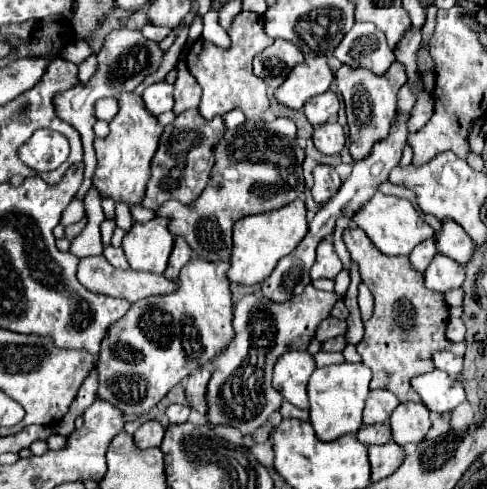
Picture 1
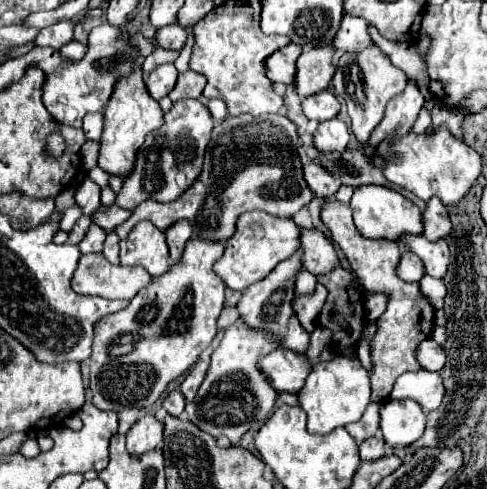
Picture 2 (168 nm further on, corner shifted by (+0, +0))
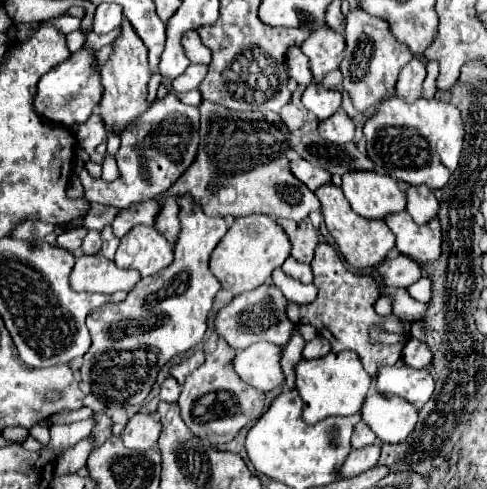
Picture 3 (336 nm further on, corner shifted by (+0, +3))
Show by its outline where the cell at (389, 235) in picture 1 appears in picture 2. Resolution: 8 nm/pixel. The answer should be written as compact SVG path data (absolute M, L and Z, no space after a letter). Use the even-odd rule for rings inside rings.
M370 185L370 187L354 189L350 207L354 211L356 229L368 239L386 239L386 241L400 243L400 239L404 235L422 235L424 233L420 209L412 201L408 201L406 197L402 197L400 193L396 193L388 187Z

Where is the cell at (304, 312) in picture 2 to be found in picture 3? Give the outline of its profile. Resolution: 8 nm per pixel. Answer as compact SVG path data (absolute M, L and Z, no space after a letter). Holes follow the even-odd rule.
M274 270L272 272L272 280L274 284L282 290L282 294L288 298L288 300L294 300L298 304L306 304L306 302L312 302L314 296L316 296L316 288L314 284L302 284L298 280L294 280L292 276L284 274L282 270Z

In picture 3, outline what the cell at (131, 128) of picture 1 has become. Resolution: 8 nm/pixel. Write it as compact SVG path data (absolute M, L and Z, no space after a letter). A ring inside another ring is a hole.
M126 18L122 20L120 28L122 28L120 36L112 42L112 54L100 70L102 100L100 100L100 106L98 106L98 112L104 118L108 130L116 130L116 132L122 132L122 128L130 120L136 120L142 112L146 112L146 108L148 108L146 86L148 86L148 80L150 80L148 48L138 38L136 30L132 28L132 24Z

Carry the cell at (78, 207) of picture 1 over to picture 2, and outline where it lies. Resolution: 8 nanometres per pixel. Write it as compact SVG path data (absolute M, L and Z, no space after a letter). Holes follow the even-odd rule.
M88 177L80 183L76 195L74 195L76 205L80 207L82 215L92 217L98 209L100 209L100 187L96 183L92 183Z

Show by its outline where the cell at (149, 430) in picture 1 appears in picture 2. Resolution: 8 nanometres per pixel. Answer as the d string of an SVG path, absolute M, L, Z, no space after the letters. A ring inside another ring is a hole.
M146 413L128 431L126 447L132 455L148 453L150 449L156 449L162 443L162 433L164 433L164 425L152 413Z

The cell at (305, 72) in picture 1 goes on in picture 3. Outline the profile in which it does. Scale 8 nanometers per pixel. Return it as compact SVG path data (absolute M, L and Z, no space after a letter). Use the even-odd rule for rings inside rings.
M328 26L318 28L302 44L302 52L310 58L310 70L314 80L320 80L326 72L336 70L344 58L344 36Z

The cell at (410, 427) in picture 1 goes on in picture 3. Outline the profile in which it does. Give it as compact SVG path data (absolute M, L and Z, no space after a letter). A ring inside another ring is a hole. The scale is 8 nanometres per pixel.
M380 392L368 394L360 414L368 428L388 444L404 440L418 420L418 412L412 404L398 400L398 396L382 396Z

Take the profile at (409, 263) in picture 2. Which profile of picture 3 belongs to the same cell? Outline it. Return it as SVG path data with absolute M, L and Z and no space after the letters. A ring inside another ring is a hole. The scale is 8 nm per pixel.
M398 256L394 260L384 260L378 266L378 274L384 280L384 286L390 288L408 288L410 284L422 278L420 266L410 256Z

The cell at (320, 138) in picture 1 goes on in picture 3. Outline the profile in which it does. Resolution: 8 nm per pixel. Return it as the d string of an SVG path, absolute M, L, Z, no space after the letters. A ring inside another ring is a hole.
M338 110L334 116L320 122L318 134L334 144L348 144L354 138L354 122L344 110Z

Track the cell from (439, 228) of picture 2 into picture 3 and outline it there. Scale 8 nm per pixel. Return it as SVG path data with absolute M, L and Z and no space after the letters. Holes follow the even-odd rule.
M426 184L420 186L408 186L406 190L406 212L414 218L414 222L428 222L430 218L436 216L438 210L438 200L426 188Z

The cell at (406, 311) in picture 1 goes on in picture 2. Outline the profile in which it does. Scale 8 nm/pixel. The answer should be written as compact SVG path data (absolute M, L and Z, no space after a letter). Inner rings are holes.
M328 199L322 211L324 225L332 231L334 243L344 251L346 259L350 261L352 273L360 279L360 283L370 293L382 293L388 297L386 311L378 317L376 325L376 337L372 341L370 359L370 381L372 381L372 401L388 401L394 381L406 373L406 371L420 371L422 365L416 359L418 345L432 335L434 329L434 307L430 301L422 295L420 283L406 283L398 277L396 269L400 263L400 249L396 243L382 243L372 241L362 235L358 235L358 229L354 227L354 221L350 219L350 207L342 205L334 199Z

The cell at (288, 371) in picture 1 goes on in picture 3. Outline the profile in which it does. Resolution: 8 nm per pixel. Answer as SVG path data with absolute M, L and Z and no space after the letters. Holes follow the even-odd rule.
M256 342L240 350L232 360L232 368L242 382L260 392L268 392L284 382L280 368L280 346L270 342Z

